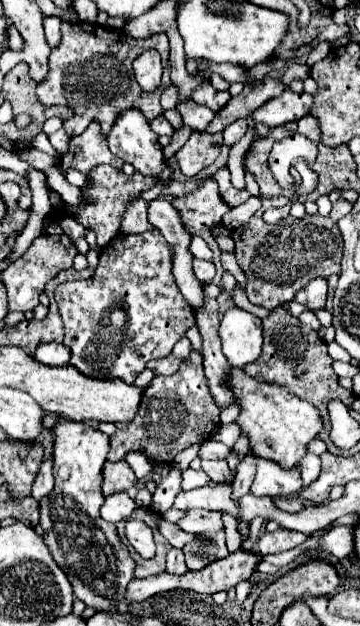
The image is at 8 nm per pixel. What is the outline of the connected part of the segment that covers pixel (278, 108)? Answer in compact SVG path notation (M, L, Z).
M285 89L281 97L275 97L273 101L261 105L261 109L253 113L253 121L273 129L309 115L311 105L313 105L313 95L293 93L291 89Z

